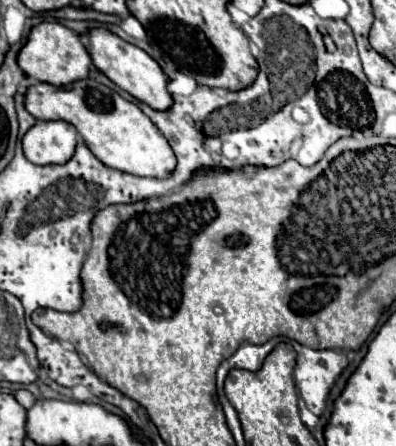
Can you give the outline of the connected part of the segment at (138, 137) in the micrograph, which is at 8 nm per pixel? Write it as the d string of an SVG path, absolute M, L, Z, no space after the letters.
M80 79L68 87L54 87L50 83L30 85L24 105L36 119L62 119L72 123L90 151L112 169L138 177L168 177L176 167L174 151L156 125L134 103L126 101L96 79Z

